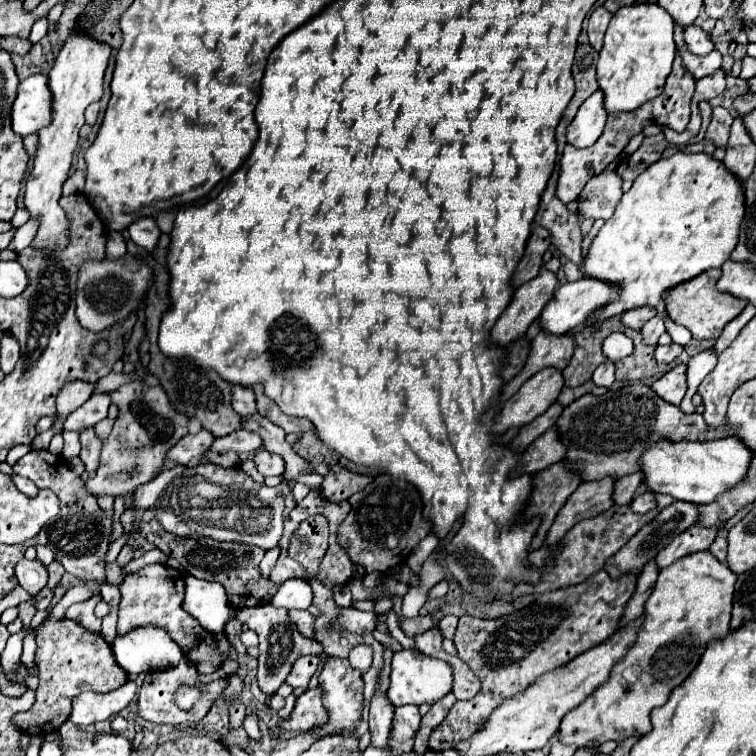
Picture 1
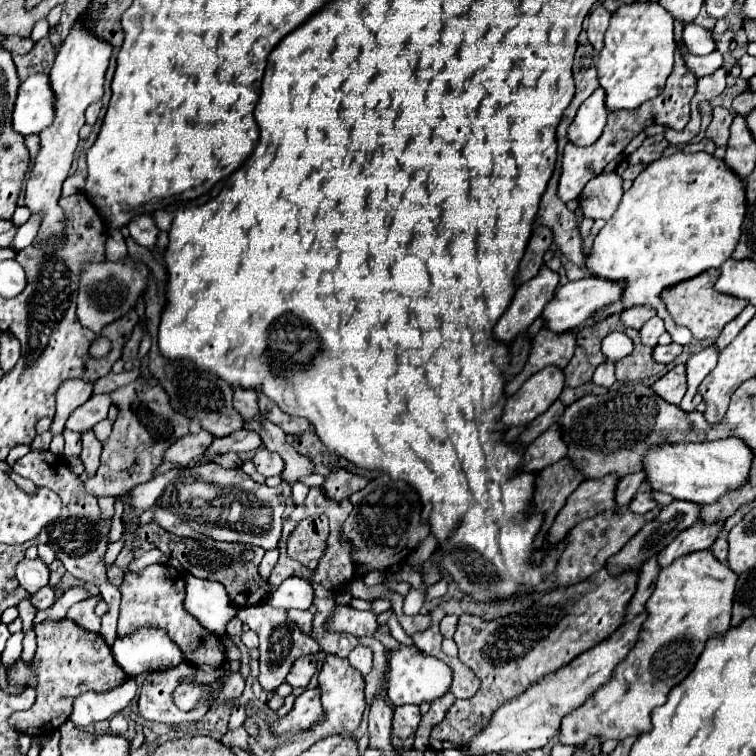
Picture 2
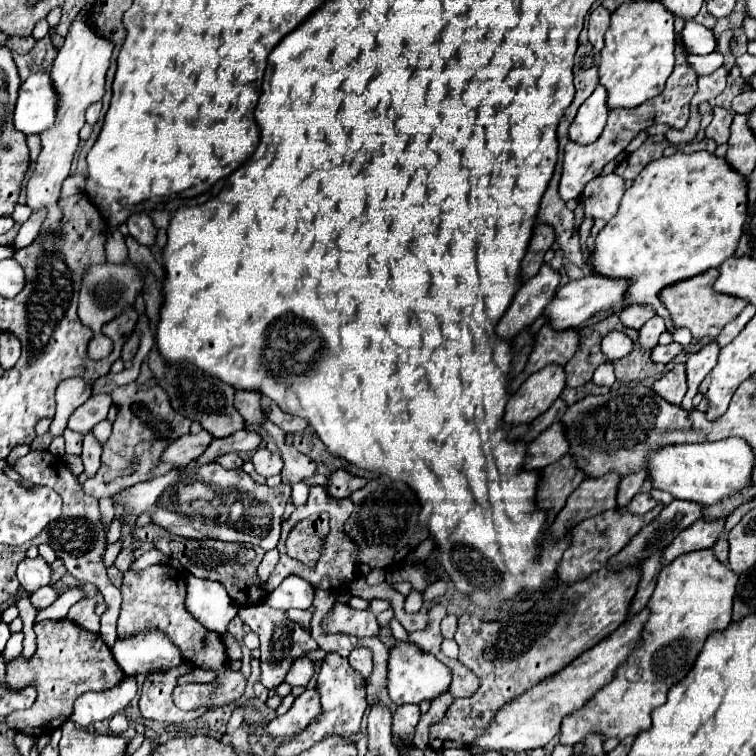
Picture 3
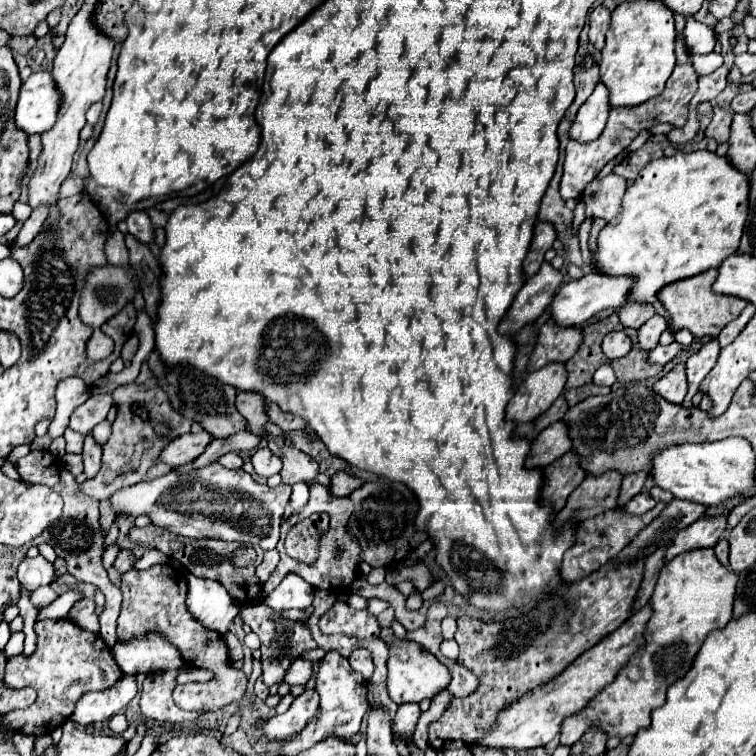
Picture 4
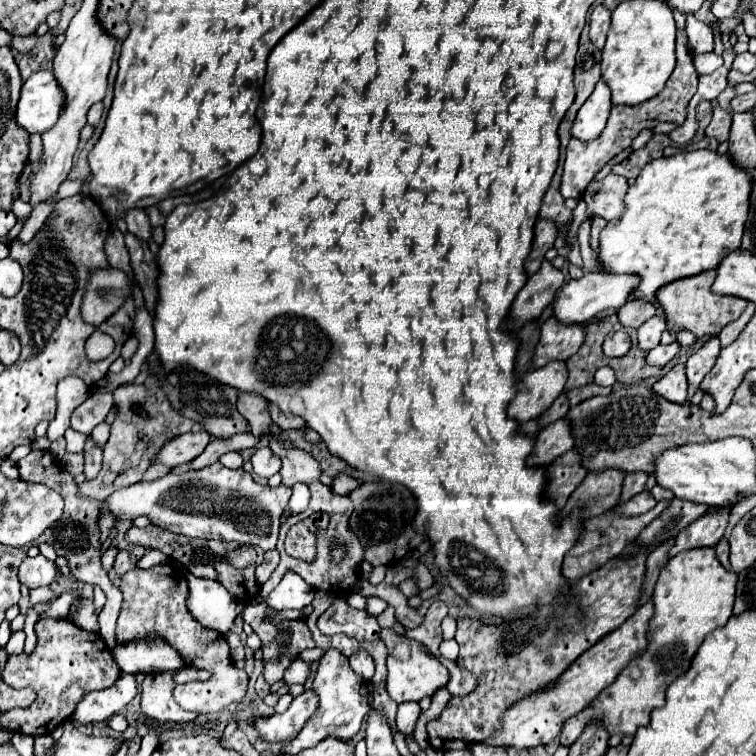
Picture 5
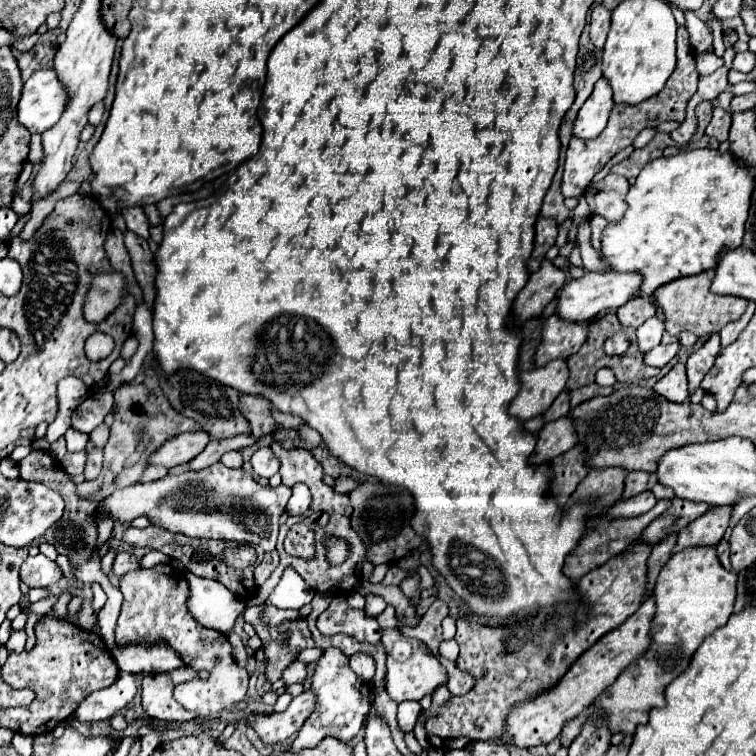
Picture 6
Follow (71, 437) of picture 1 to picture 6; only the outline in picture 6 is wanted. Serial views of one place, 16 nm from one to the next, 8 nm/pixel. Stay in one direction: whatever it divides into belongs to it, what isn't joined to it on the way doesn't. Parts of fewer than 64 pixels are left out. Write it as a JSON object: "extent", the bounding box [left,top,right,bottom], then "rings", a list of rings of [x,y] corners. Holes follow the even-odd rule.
{"extent":[64,428,88,452],"rings":[[[68,428],[68,432],[64,434],[64,438],[68,442],[68,452],[84,450],[86,448],[86,442],[88,442],[88,434],[84,434],[80,430],[74,430],[74,428]]]}

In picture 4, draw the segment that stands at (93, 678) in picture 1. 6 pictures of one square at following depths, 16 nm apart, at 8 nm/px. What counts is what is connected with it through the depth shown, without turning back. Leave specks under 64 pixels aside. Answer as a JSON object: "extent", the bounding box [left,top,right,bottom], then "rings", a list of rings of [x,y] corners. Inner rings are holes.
{"extent":[2,618,122,736],"rings":[[[64,618],[64,620],[36,622],[36,636],[38,636],[38,646],[34,654],[12,656],[6,662],[6,670],[4,670],[4,682],[8,686],[12,688],[32,686],[38,692],[38,698],[30,708],[8,712],[8,716],[4,716],[2,720],[6,728],[30,736],[42,736],[48,734],[48,730],[54,732],[60,724],[66,722],[66,718],[72,716],[76,700],[80,700],[84,692],[106,690],[114,686],[116,680],[122,676],[104,640],[100,640],[100,636],[94,632],[82,630],[72,620]]]}

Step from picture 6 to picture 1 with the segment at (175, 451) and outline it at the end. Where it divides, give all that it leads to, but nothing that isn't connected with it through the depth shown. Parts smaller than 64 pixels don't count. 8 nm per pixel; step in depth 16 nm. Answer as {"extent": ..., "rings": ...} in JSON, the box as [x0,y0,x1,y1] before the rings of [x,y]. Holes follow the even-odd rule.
{"extent":[166,430,214,466],"rings":[[[200,430],[198,434],[186,434],[182,440],[178,440],[166,454],[168,462],[174,462],[178,466],[190,466],[200,460],[200,456],[210,448],[214,436],[206,430]]]}

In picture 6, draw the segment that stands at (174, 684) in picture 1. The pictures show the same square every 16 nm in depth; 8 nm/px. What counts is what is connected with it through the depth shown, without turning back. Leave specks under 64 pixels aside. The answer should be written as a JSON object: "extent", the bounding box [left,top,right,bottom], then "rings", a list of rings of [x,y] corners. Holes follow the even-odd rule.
{"extent":[142,674,196,720],"rings":[[[148,674],[142,680],[142,706],[148,716],[158,720],[192,720],[196,718],[194,712],[182,708],[172,696],[174,684],[164,674]]]}

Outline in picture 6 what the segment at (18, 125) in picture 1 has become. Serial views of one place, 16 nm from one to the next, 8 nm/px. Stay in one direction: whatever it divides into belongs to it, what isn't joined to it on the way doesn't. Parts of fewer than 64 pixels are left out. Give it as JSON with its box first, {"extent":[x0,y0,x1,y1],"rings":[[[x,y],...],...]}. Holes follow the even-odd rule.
{"extent":[18,68,70,134],"rings":[[[54,68],[34,72],[22,88],[18,104],[20,124],[24,124],[30,134],[42,134],[60,120],[64,108],[68,108],[68,96],[70,92]]]}

